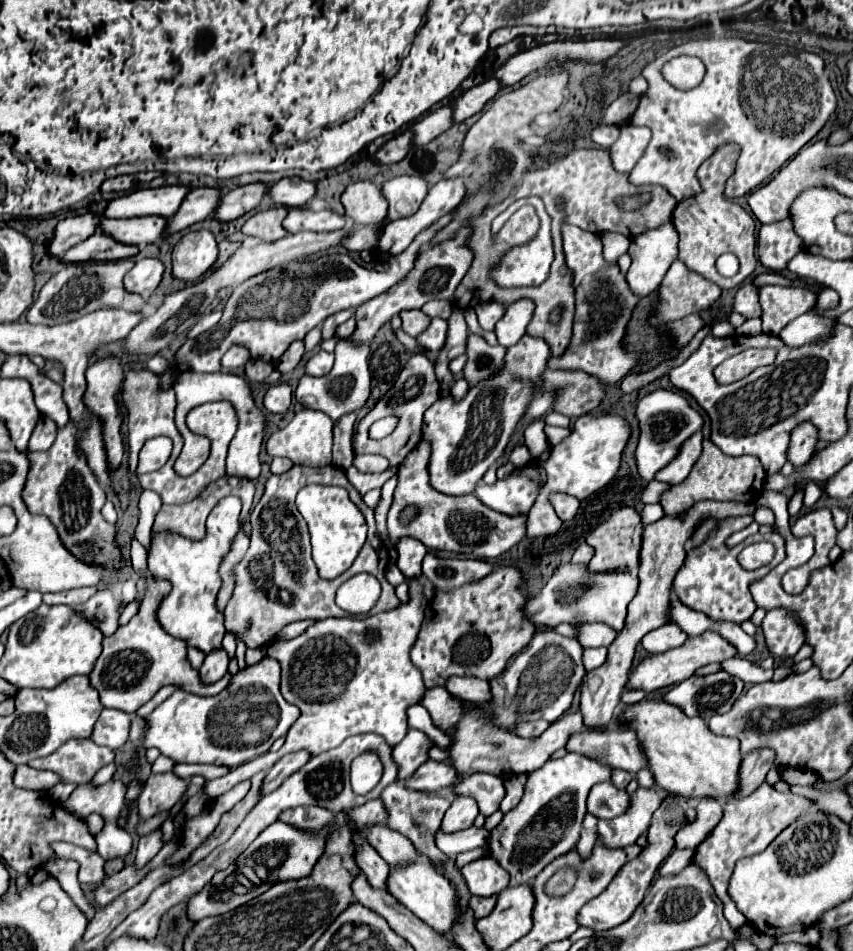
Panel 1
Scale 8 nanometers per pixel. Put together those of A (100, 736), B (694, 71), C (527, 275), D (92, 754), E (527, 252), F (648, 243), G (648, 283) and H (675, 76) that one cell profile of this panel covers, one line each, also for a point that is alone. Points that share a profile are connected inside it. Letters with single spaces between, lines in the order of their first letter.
A
B H
C E
D
F G

